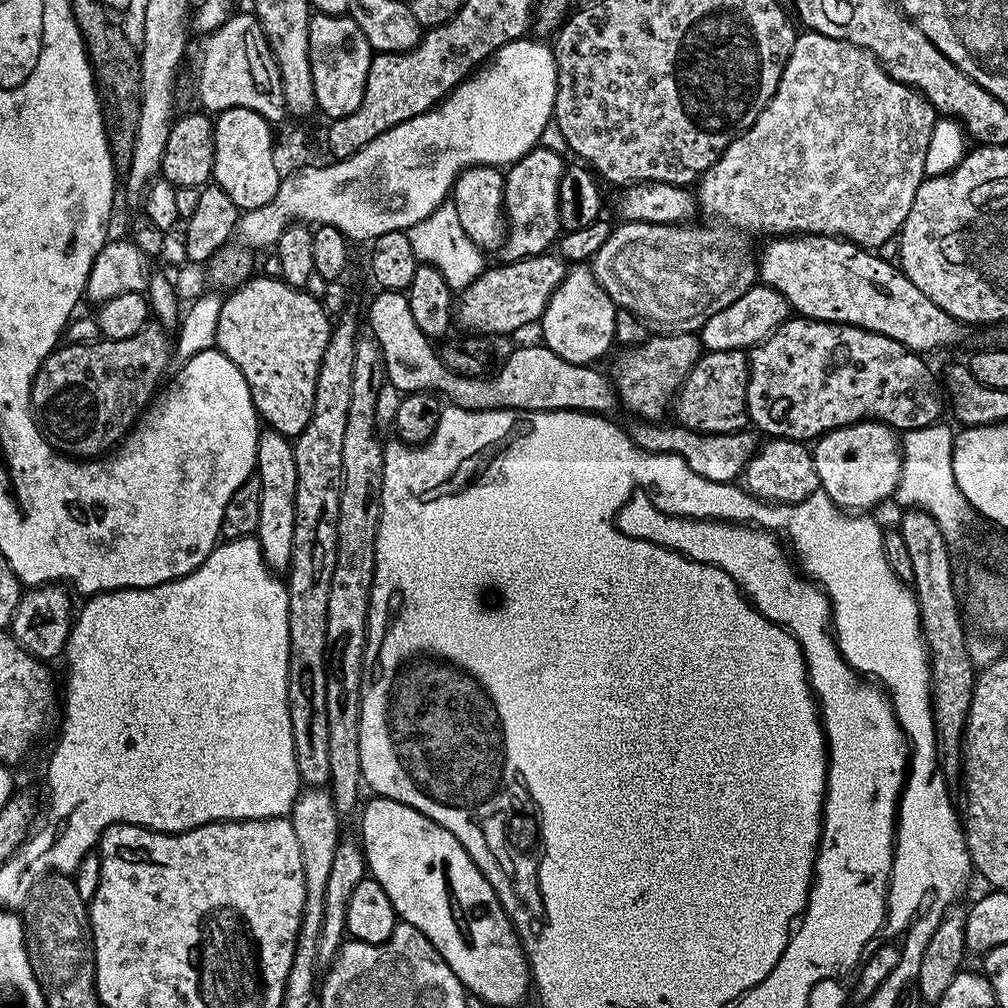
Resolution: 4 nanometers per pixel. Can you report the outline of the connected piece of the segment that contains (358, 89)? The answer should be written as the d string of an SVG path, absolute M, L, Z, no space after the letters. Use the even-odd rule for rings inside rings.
M316 12L309 19L308 33L310 74L314 78L317 109L321 113L324 111L329 121L354 114L354 110L358 110L362 102L362 94L366 90L366 74L374 55L366 42L366 36L362 34L362 30L358 30L358 22L354 22L351 16L331 16L321 12Z

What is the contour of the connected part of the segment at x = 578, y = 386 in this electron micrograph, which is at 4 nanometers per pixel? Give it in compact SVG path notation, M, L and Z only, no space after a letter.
M380 290L366 306L366 322L370 324L371 337L380 348L384 359L386 380L394 385L401 394L412 392L429 392L441 394L455 407L468 408L470 411L490 411L492 409L515 409L517 412L550 412L572 411L595 414L612 414L618 408L618 401L610 387L607 375L599 372L599 367L586 364L566 362L566 358L558 358L554 350L544 347L543 343L528 344L525 348L516 348L504 360L504 365L497 370L496 376L456 376L440 361L440 353L433 341L416 331L414 314L410 314L408 296L400 290Z

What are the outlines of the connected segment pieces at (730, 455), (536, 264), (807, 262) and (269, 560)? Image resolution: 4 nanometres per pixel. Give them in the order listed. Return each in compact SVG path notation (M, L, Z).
M636 422L636 425L630 428L633 443L643 452L658 452L682 458L682 462L686 462L686 466L690 466L690 470L694 470L696 474L700 474L710 481L735 481L743 473L743 468L754 450L754 446L751 446L750 440L744 432L692 432L688 428L664 423Z
M558 254L550 255L527 256L523 260L500 262L497 268L485 267L479 278L459 293L454 316L464 327L461 329L488 337L504 336L527 324L535 325L546 310L554 290L558 290L563 282L566 271L565 260Z
M792 234L787 238L776 238L758 260L758 276L767 287L784 296L789 309L805 320L825 320L831 324L853 324L871 332L894 338L902 342L910 351L928 354L931 348L944 348L956 340L962 329L961 321L956 320L946 310L942 310L895 263L892 264L875 251L853 244L852 241L834 236Z
M261 431L256 443L254 475L260 479L262 486L258 526L254 533L254 539L260 544L260 553L265 564L273 572L280 574L292 563L292 547L294 546L298 466L296 465L296 450L293 441L280 432Z

